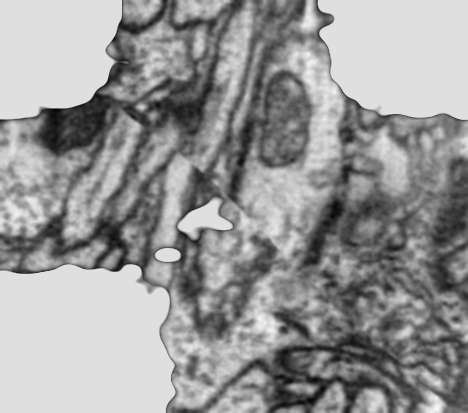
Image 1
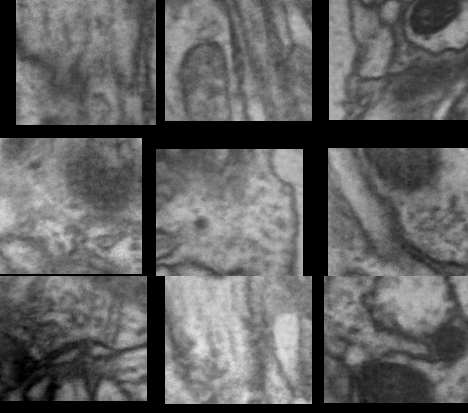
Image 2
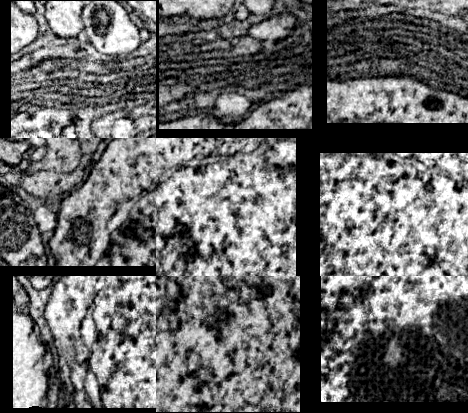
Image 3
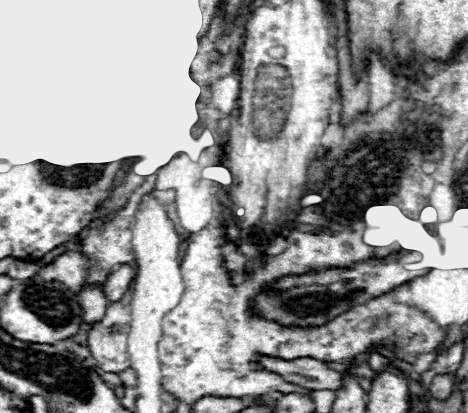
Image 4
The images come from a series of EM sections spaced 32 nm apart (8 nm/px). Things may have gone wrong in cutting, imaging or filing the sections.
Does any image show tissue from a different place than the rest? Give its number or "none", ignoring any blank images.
3

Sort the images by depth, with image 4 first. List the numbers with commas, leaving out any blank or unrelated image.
4, 2, 1

